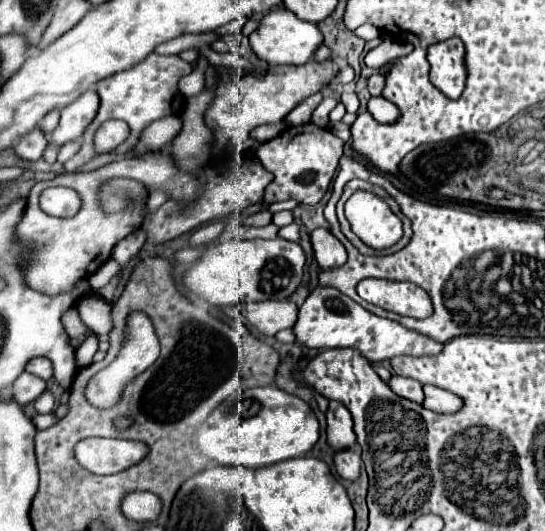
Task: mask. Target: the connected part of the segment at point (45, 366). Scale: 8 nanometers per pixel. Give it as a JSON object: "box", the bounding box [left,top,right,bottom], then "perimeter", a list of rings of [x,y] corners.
{"box":[26,357,52,381],"perimeter":[[[34,357],[26,363],[26,371],[32,373],[32,375],[38,375],[40,379],[48,381],[52,377],[52,363],[50,359],[44,359],[44,357]]]}

